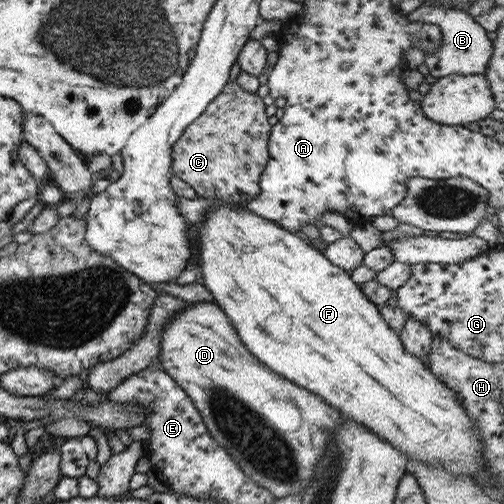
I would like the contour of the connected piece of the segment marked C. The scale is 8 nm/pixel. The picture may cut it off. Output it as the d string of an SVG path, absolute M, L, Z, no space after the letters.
M231 79L205 110L188 124L172 146L170 172L186 182L203 199L225 199L227 201L247 201L259 191L259 175L269 158L267 141L272 127L272 120L265 115L265 105L261 97L243 90Z

